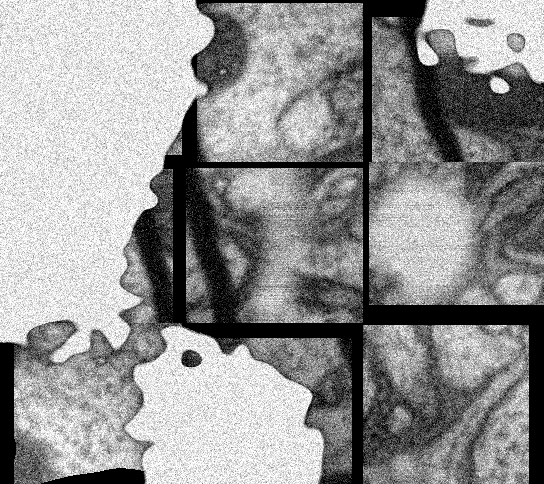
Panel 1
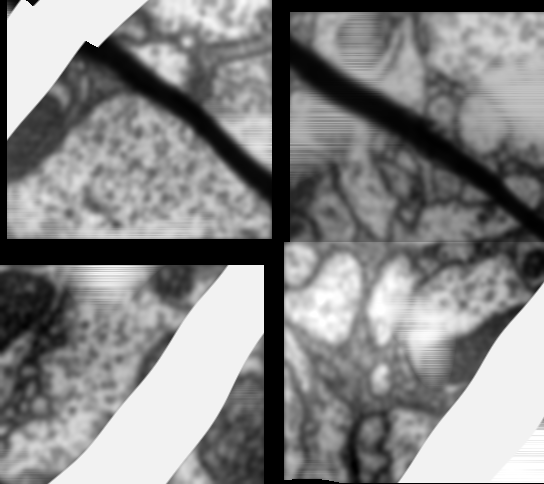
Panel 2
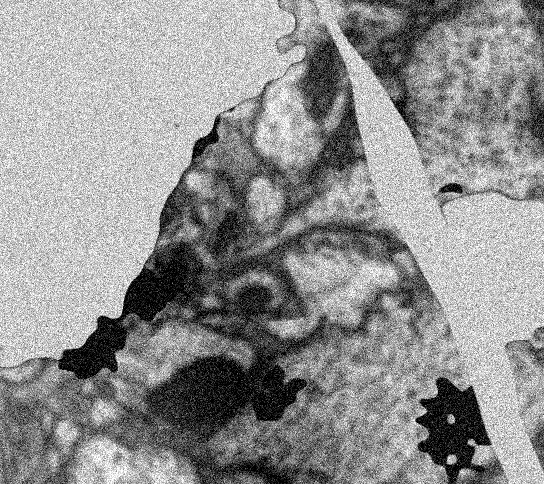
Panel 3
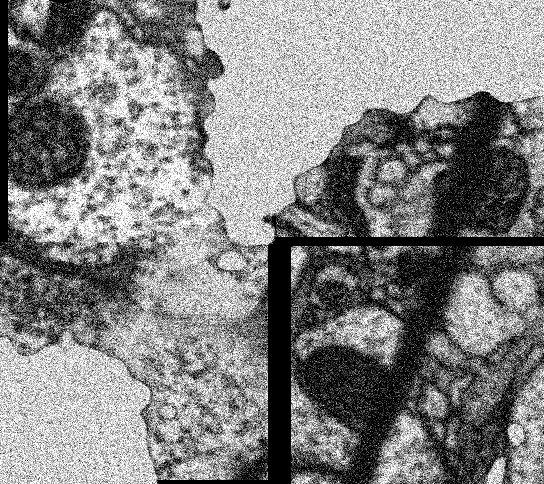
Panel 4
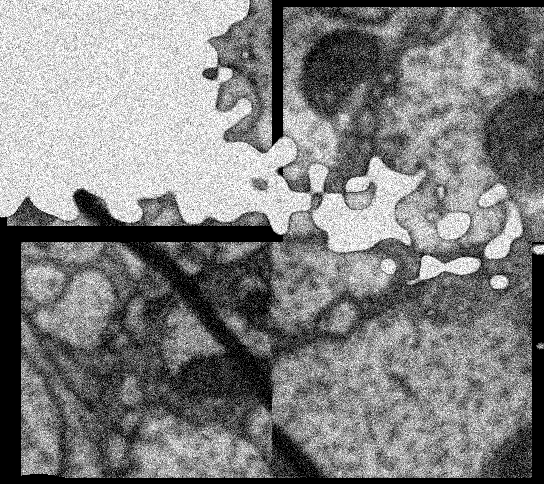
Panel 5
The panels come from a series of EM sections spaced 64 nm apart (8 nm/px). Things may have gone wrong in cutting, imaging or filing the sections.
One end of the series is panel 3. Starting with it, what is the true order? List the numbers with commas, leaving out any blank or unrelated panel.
3, 4, 5, 2, 1

